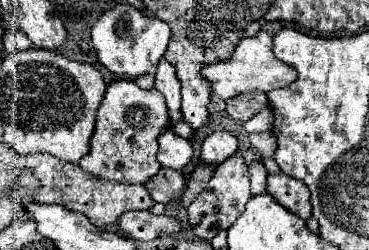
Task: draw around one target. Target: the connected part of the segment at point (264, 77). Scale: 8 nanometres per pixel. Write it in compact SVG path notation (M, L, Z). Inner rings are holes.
M260 30L256 36L240 40L236 44L234 52L230 54L230 58L204 66L200 70L200 76L210 82L210 90L214 96L228 100L228 98L234 98L234 96L238 96L242 92L250 92L250 90L270 92L272 88L284 88L284 86L292 84L292 80L296 80L296 70L280 64L272 56L272 34Z

